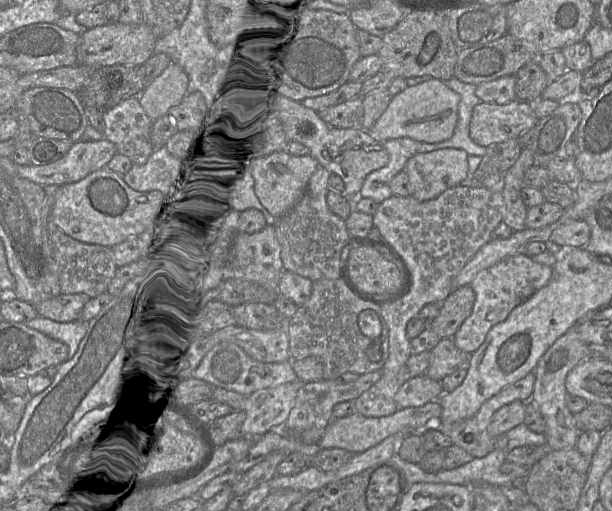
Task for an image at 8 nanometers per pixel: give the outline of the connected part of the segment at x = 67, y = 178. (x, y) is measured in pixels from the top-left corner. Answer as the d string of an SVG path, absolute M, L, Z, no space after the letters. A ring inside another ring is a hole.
M106 138L99 141L80 140L73 143L66 156L47 165L18 165L18 176L43 187L76 183L92 172L108 165L118 153L114 143Z

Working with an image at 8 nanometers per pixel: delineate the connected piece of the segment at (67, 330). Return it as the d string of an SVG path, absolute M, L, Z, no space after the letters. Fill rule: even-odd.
M39 315L24 324L53 339L65 343L69 348L68 359L71 359L76 354L89 327L88 322L81 319L72 322L58 322Z

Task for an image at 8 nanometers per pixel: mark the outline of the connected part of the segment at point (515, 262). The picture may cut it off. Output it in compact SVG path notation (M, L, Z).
M524 253L507 257L480 271L470 283L475 293L472 313L452 337L456 347L468 355L479 349L490 329L503 322L515 307L547 285L552 274L552 267L537 263Z

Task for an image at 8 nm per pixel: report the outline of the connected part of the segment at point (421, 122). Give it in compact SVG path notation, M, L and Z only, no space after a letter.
M430 78L394 95L367 132L379 142L397 138L411 138L425 143L442 142L451 138L454 133L459 101L459 94L451 90L444 81Z

